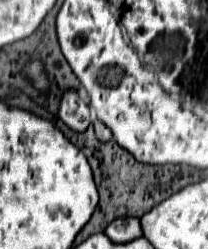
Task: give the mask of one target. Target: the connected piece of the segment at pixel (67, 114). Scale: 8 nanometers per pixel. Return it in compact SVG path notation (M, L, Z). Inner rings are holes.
M75 90L65 92L61 106L59 106L59 118L75 132L85 132L91 124L91 110L83 96Z

